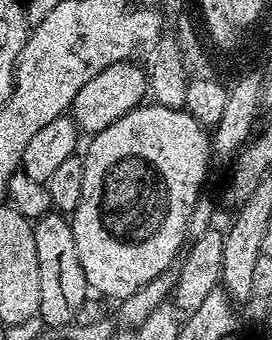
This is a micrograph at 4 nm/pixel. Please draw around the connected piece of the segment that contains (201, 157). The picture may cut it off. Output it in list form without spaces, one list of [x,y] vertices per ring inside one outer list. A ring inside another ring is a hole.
[[[151,101],[146,105],[135,107],[129,113],[125,113],[125,117],[113,121],[113,125],[109,125],[109,129],[94,132],[90,139],[91,144],[88,145],[87,151],[85,150],[83,155],[85,178],[81,185],[81,201],[70,216],[73,241],[77,241],[77,257],[81,257],[81,269],[85,269],[88,288],[108,300],[122,301],[128,299],[133,293],[137,293],[137,289],[149,285],[149,281],[153,281],[153,277],[172,270],[173,264],[180,258],[189,239],[191,214],[204,194],[203,182],[207,179],[207,162],[212,162],[213,159],[211,135],[208,128],[202,127],[187,110],[169,109],[165,105]]]

